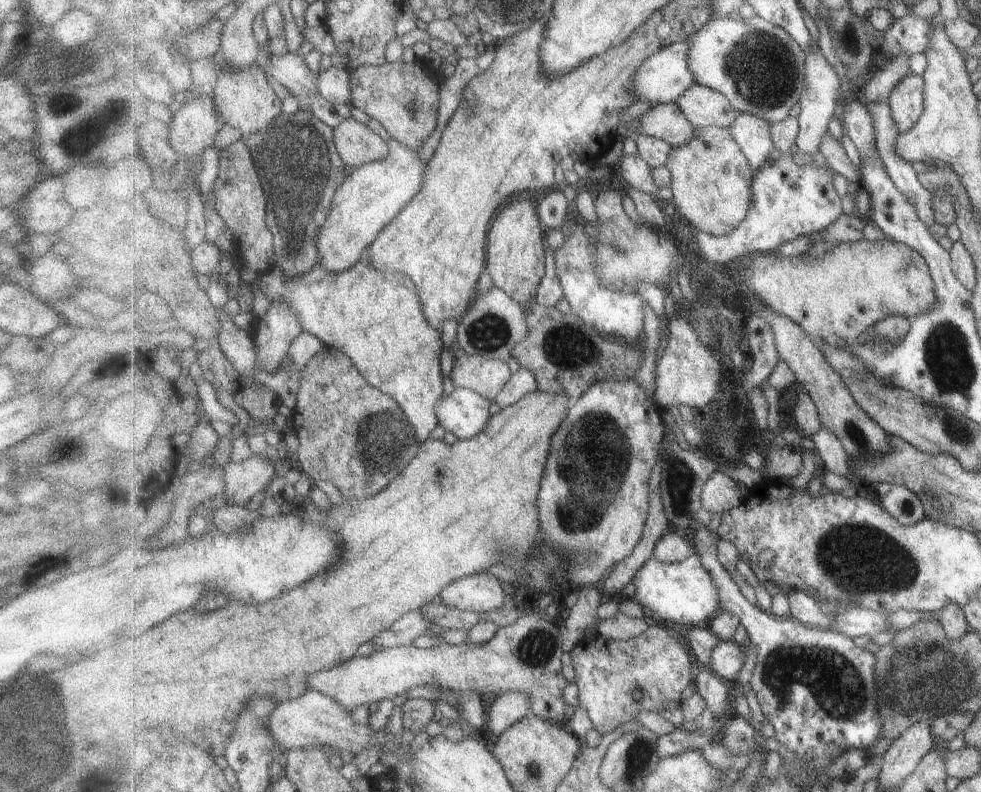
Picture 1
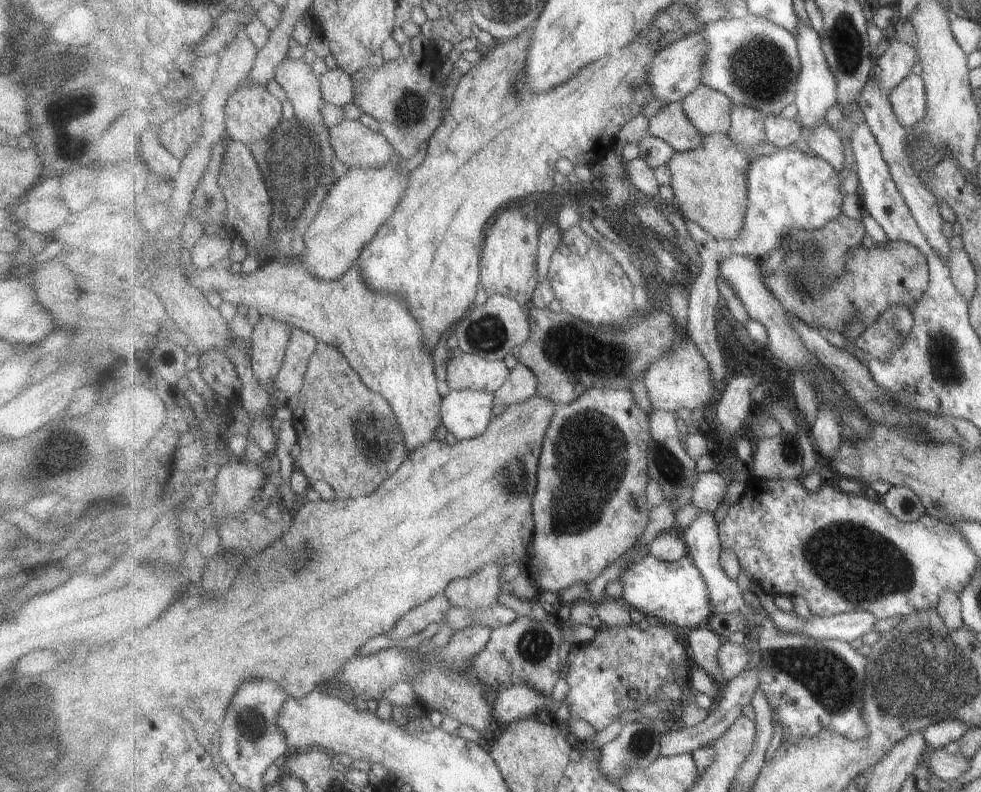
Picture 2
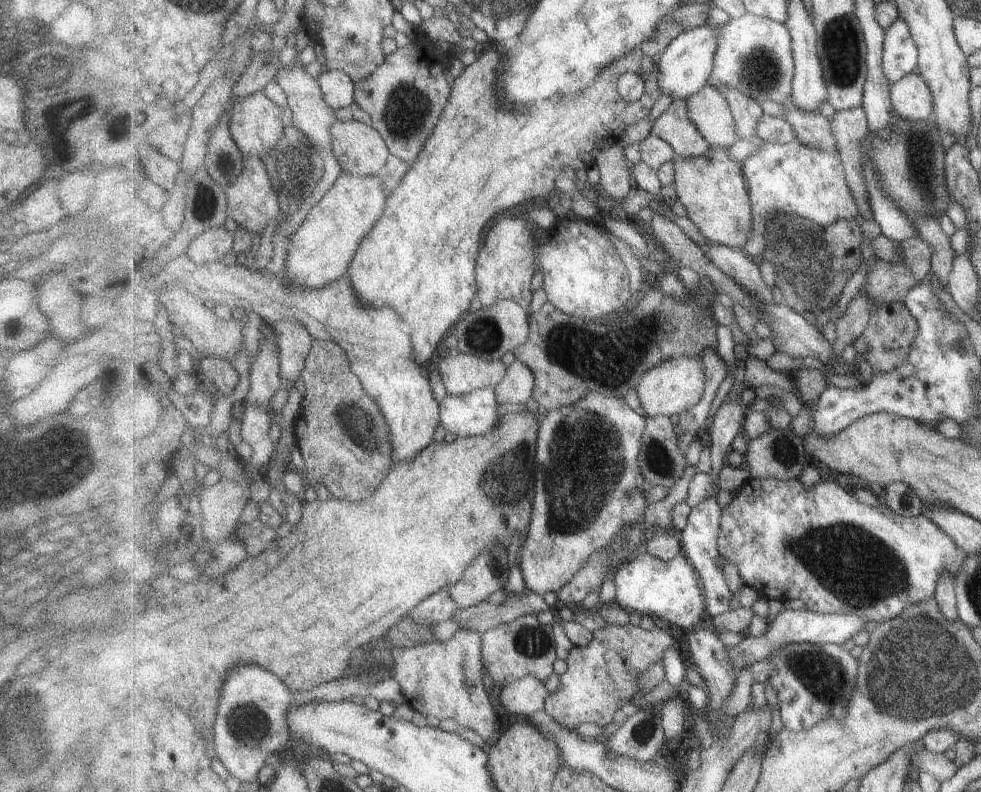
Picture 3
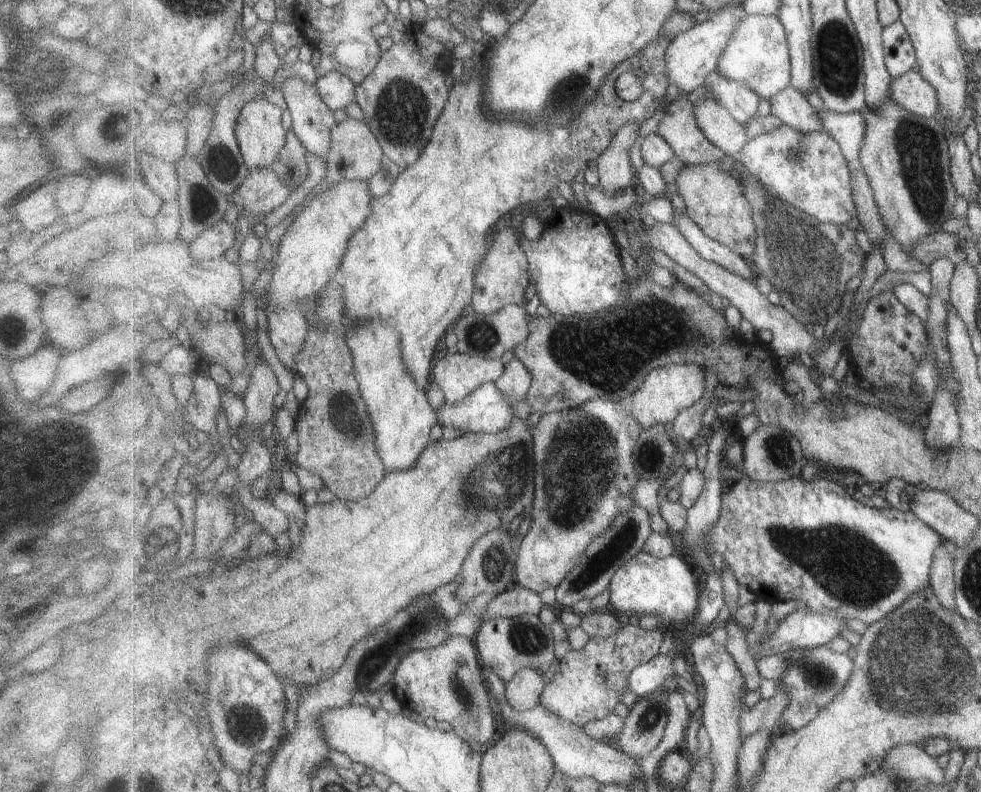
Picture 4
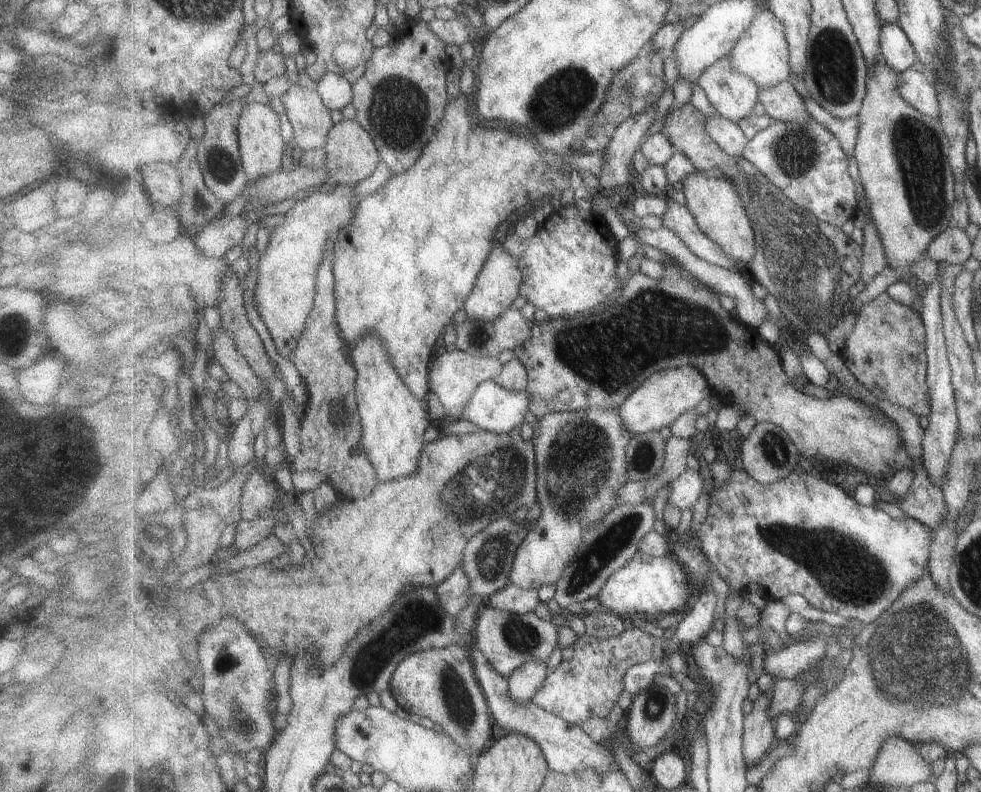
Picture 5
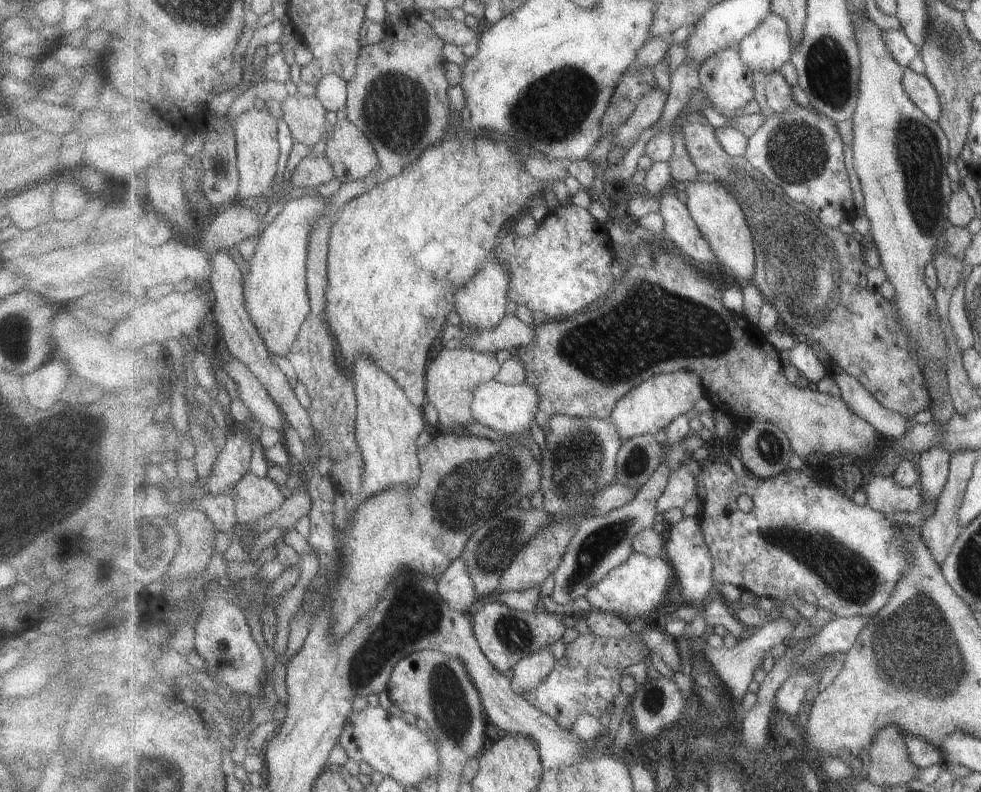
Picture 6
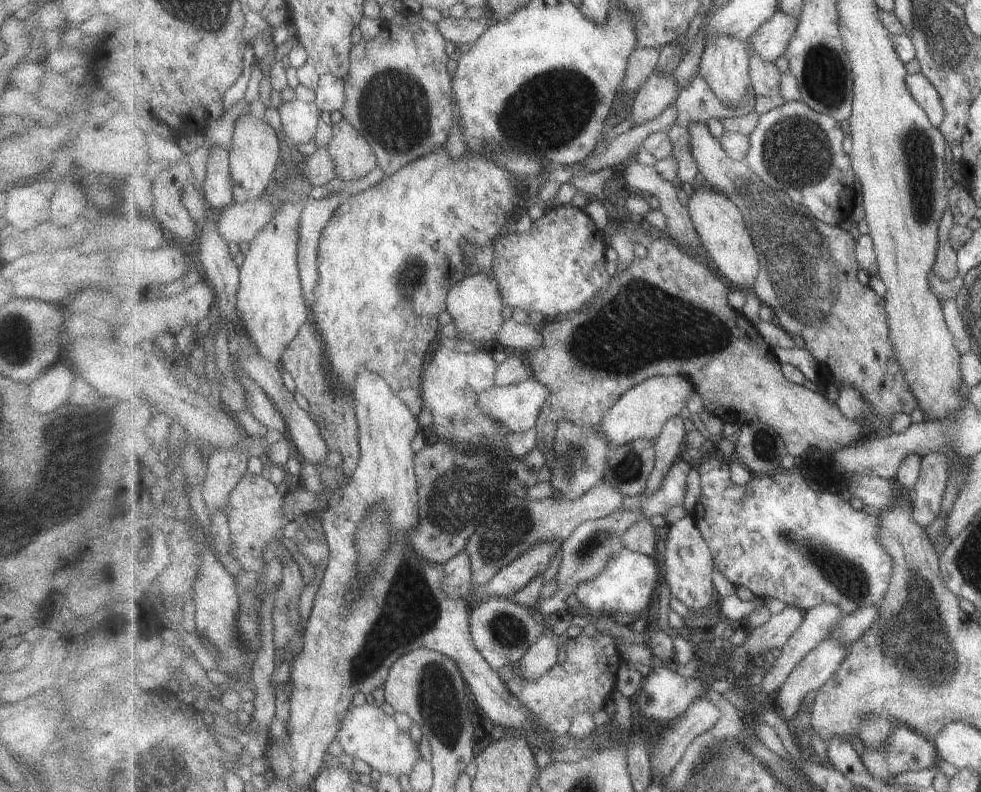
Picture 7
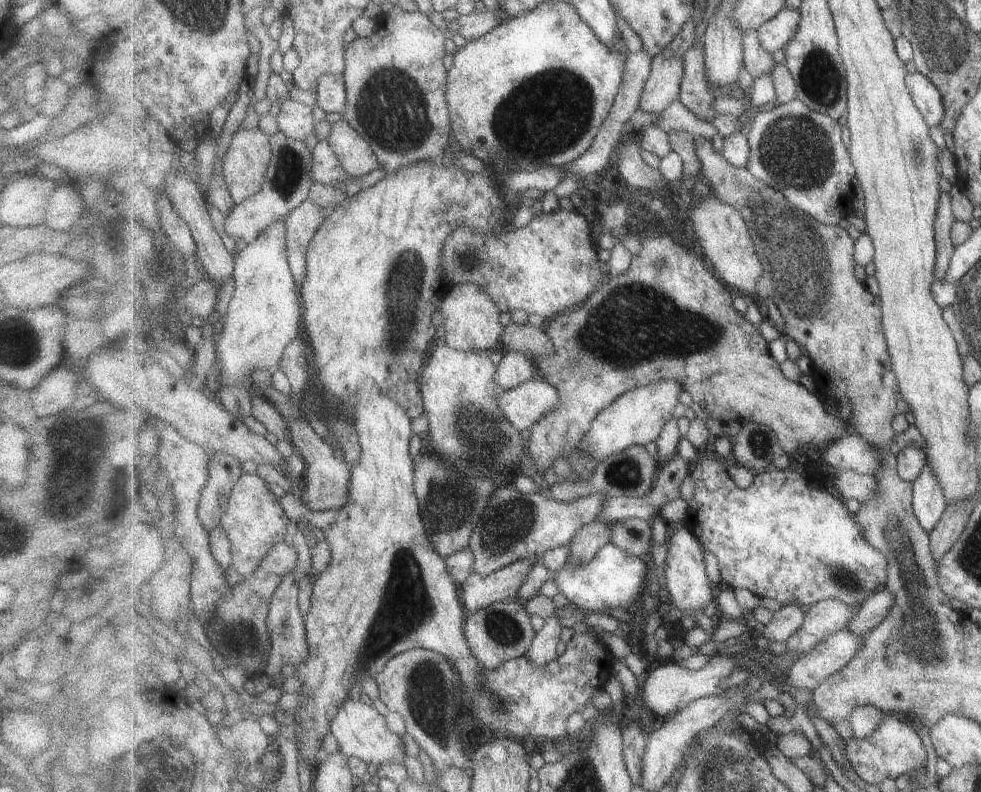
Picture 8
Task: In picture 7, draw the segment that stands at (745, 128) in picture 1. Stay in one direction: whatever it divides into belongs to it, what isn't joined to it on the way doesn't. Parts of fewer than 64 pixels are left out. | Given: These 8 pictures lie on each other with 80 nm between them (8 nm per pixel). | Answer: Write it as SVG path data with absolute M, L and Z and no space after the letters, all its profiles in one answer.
M719 34L719 36L713 36L713 38L706 40L699 70L701 70L701 76L705 78L707 84L711 86L711 90L724 104L734 105L743 100L749 92L749 85L752 85L747 44L735 36Z

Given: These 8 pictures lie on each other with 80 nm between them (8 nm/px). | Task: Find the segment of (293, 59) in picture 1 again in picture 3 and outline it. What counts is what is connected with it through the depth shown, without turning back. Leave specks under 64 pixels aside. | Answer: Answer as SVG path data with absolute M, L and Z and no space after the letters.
M301 65L281 69L276 74L276 82L286 93L288 106L294 114L294 124L299 127L309 138L310 141L320 150L324 156L324 176L320 180L320 184L316 186L316 190L305 200L300 207L297 217L303 220L307 216L307 212L313 208L325 193L334 185L334 182L344 173L343 167L340 165L338 158L335 156L332 147L331 127L338 121L335 117L335 110L325 102L321 85L317 78L313 78L307 70Z

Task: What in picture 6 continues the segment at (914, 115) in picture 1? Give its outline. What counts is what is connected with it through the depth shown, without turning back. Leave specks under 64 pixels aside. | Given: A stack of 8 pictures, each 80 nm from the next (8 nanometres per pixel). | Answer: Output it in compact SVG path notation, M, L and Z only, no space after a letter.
M907 67L904 75L904 86L909 98L928 115L929 119L938 122L943 113L940 94L926 74L917 74Z

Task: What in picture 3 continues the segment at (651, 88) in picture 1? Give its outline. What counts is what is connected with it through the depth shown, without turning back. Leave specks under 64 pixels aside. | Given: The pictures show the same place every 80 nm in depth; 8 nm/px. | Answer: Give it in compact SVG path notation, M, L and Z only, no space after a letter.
M704 24L700 27L687 29L665 49L658 62L658 81L663 94L675 99L688 99L699 92L709 80L714 69L714 58L718 50L718 30L720 26L712 27Z

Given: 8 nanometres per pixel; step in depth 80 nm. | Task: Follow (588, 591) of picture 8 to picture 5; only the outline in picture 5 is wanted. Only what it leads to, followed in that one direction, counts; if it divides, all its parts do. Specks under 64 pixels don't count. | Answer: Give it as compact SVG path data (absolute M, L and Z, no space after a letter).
M645 553L638 554L622 568L619 568L603 590L595 596L599 602L599 608L613 612L616 616L624 618L633 614L635 617L643 617L645 614L667 615L669 612L681 610L681 606L689 604L691 588L689 588L689 576L685 568L671 554L663 557L653 557Z

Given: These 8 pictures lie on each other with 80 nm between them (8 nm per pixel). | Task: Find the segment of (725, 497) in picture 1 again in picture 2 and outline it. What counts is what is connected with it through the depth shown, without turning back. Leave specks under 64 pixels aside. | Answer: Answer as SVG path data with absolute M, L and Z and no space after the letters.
M718 470L701 473L694 486L692 503L701 511L715 512L725 500L729 483Z

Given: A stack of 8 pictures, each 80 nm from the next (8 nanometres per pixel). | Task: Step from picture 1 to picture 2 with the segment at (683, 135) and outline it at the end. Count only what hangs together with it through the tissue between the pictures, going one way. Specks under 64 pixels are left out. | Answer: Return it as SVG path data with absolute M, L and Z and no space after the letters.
M681 101L667 103L650 119L645 134L666 140L676 152L696 149L704 136L689 120Z

